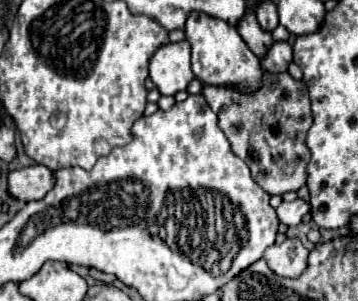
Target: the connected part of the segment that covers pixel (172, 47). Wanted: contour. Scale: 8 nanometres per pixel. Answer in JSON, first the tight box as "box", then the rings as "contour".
{"box":[149,41,195,95],"contour":[[[187,41],[169,43],[155,51],[155,55],[151,57],[149,77],[153,79],[161,95],[175,95],[177,91],[187,89],[189,83],[195,79],[189,53],[191,47]]]}

